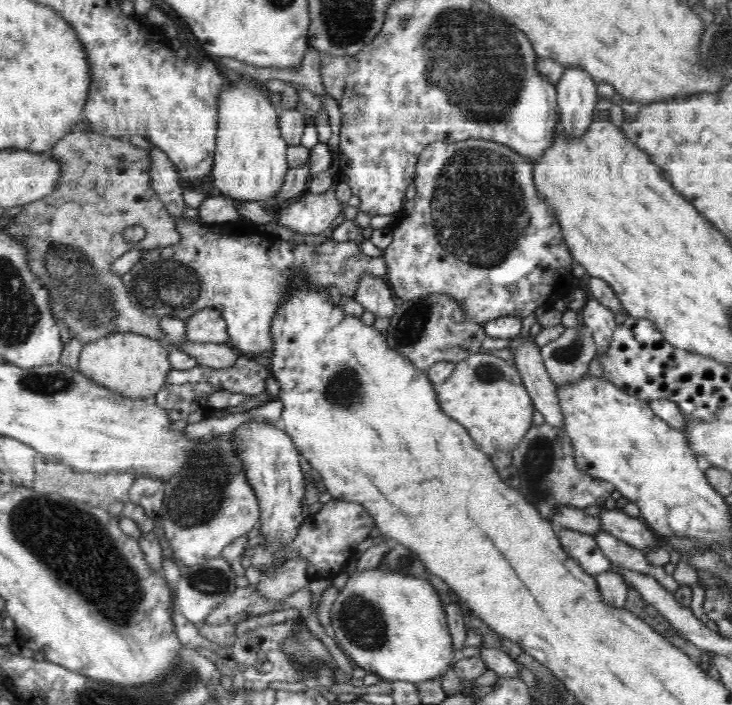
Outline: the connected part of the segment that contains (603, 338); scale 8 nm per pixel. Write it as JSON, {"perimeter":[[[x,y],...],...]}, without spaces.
{"perimeter":[[[590,297],[585,302],[585,305],[579,312],[580,321],[586,324],[590,329],[594,343],[596,343],[596,351],[599,355],[603,355],[610,346],[614,329],[616,325],[615,314]]]}

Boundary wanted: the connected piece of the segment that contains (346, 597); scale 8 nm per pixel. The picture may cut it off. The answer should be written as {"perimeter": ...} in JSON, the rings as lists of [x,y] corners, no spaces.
{"perimeter":[[[372,569],[348,578],[332,606],[334,640],[355,667],[382,680],[417,684],[444,677],[460,655],[453,649],[451,632],[439,593],[425,576]]]}

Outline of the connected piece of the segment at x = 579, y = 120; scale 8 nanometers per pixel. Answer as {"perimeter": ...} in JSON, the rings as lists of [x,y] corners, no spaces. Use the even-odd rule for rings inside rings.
{"perimeter":[[[566,67],[556,85],[557,104],[560,111],[559,130],[568,139],[581,138],[593,122],[597,104],[598,82],[588,72],[575,67]]]}

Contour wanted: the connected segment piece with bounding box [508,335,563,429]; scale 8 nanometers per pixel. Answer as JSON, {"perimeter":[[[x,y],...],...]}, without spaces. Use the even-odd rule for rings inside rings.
{"perimeter":[[[519,335],[513,336],[508,349],[513,354],[512,363],[521,374],[533,407],[543,414],[546,424],[563,429],[563,414],[559,407],[556,386],[547,373],[541,348],[534,337],[528,335],[525,339],[520,339]]]}

